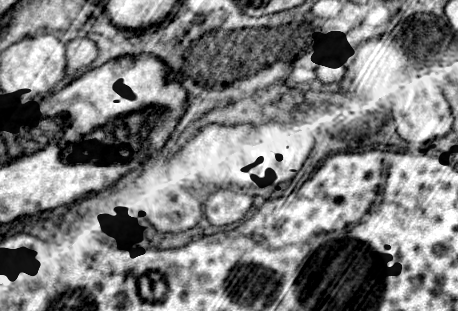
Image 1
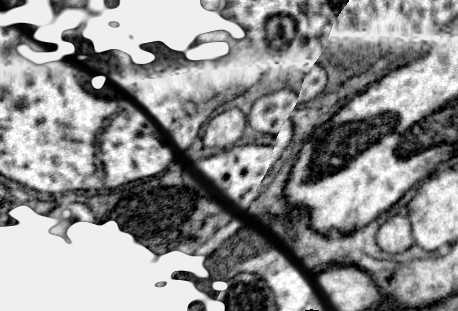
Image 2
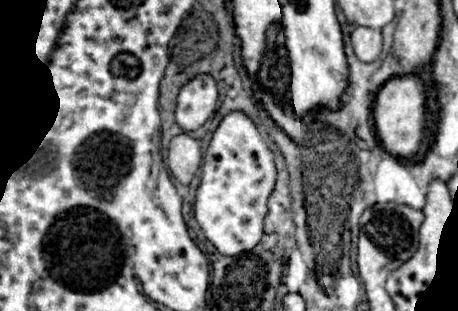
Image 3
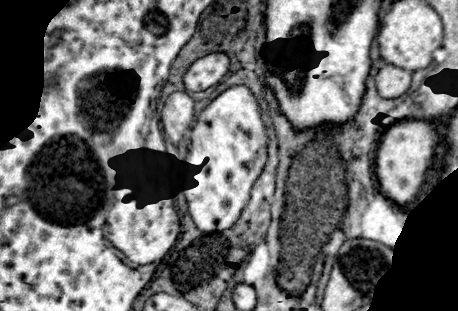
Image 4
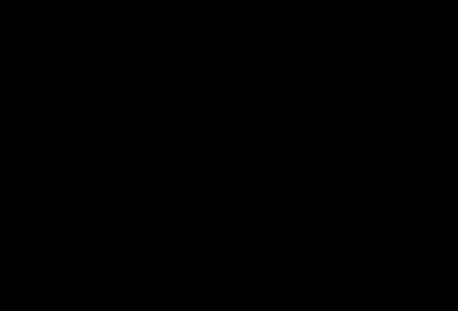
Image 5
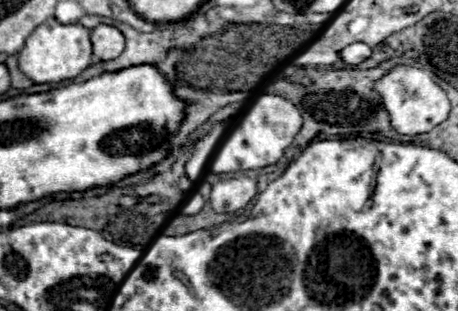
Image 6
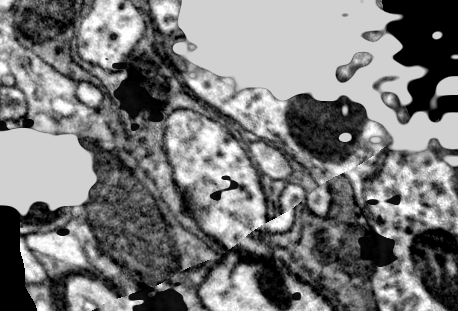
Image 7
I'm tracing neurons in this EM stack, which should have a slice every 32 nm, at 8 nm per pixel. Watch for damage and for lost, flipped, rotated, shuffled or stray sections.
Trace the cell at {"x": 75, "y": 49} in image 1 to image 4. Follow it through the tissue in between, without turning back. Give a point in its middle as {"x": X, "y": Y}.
{"x": 392, "y": 82}

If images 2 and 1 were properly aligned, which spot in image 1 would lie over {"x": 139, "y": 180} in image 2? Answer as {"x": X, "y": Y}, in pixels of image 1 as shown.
{"x": 352, "y": 152}

